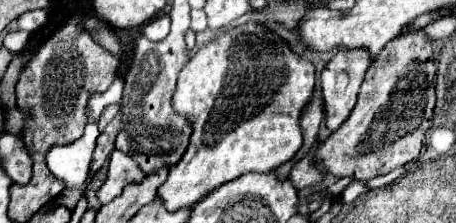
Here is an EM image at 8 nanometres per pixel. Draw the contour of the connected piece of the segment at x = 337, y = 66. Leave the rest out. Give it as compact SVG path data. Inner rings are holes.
M342 48L338 50L336 56L330 58L330 62L322 70L322 94L324 94L324 104L326 104L326 126L328 130L338 130L338 126L344 122L344 118L350 114L350 110L356 104L356 96L360 90L360 84L364 80L366 68L370 66L370 50L368 48Z

